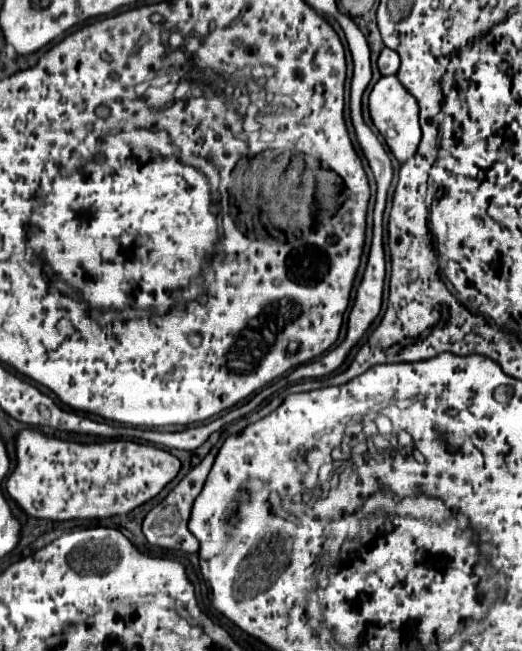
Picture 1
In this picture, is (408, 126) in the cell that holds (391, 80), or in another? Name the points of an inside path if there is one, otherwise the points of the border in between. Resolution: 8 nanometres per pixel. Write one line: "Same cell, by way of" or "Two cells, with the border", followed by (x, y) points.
Same cell, by way of (396, 91), (403, 124)

